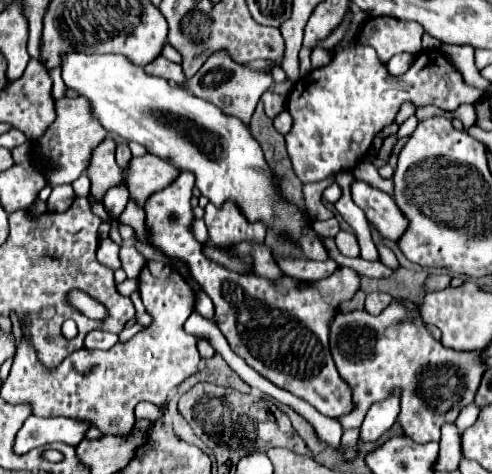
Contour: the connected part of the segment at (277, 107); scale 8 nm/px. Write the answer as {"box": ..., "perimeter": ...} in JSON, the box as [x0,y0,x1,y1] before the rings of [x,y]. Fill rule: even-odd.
{"box":[262,90,286,118],"perimeter":[[[270,90],[262,94],[262,102],[264,102],[264,110],[266,110],[266,114],[268,114],[270,118],[278,116],[278,114],[284,112],[284,108],[286,108],[284,96],[280,96],[280,94],[276,94],[276,92],[270,92]]]}

